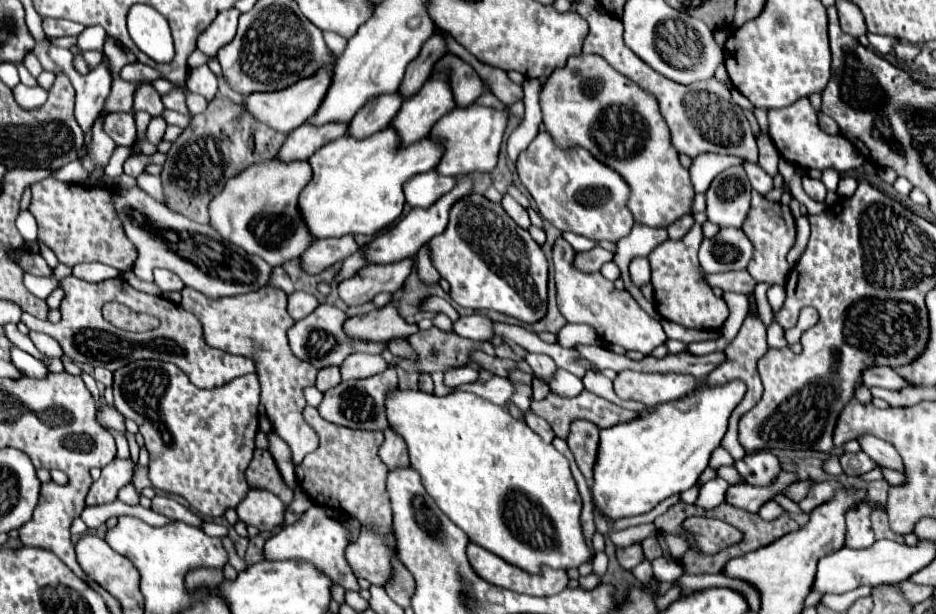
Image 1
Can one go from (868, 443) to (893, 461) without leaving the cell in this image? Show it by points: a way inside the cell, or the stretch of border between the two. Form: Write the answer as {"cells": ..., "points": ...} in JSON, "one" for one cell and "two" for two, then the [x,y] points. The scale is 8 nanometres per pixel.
{"cells":"one","points":[[882,458]]}

